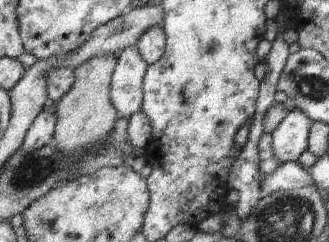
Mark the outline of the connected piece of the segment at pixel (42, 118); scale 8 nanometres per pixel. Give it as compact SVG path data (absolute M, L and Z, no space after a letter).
M47 104L43 111L37 115L35 121L31 123L20 149L31 152L50 145L55 127L56 110L51 104Z

